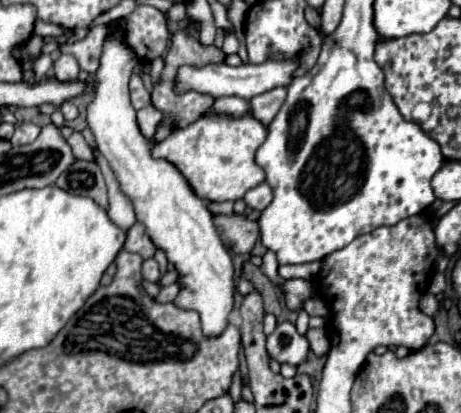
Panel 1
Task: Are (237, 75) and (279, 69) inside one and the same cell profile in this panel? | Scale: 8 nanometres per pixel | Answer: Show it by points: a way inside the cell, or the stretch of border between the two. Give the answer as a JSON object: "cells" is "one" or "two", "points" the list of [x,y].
{"cells":"one","points":[[266,71]]}

